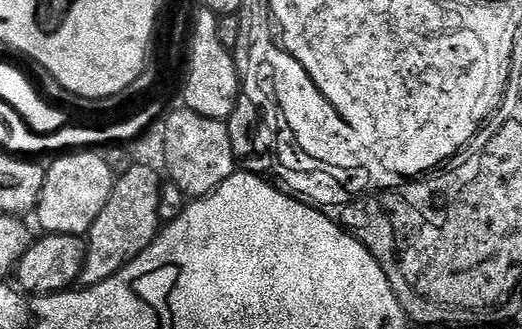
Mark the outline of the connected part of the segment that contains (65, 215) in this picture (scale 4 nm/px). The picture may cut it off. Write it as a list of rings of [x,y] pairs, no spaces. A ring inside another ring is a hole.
[[[79,151],[76,155],[57,160],[51,168],[48,166],[37,208],[39,223],[44,227],[42,230],[49,235],[86,236],[101,209],[105,209],[111,190],[115,188],[115,181],[115,175],[95,151]]]

